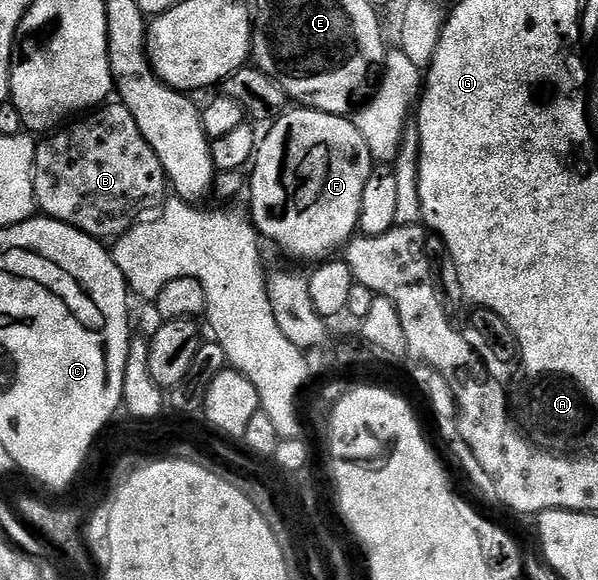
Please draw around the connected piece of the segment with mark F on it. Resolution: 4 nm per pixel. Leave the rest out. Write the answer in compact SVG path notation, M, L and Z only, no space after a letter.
M294 107L282 114L277 121L269 126L270 129L266 133L266 138L259 140L256 145L256 152L252 162L252 170L248 177L248 194L250 193L250 209L249 216L254 222L255 229L263 238L266 237L270 241L275 241L284 252L290 257L295 257L298 261L314 261L321 262L323 259L329 258L331 255L343 248L359 232L358 220L360 219L360 198L364 195L364 183L368 183L370 173L374 170L376 164L373 157L368 151L368 143L364 143L360 131L354 125L353 120L349 116L337 117L331 113L321 113L309 107Z

